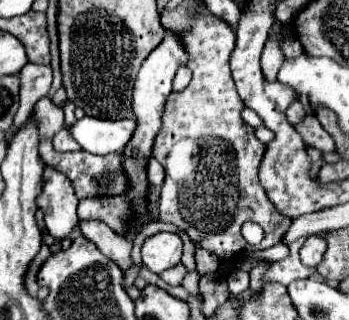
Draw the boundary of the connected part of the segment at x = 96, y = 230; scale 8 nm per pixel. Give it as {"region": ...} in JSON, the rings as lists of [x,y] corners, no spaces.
{"region":[[[86,222],[86,224],[78,224],[82,234],[92,240],[98,250],[108,256],[110,260],[116,262],[116,266],[126,272],[134,266],[134,260],[130,256],[132,252],[132,240],[128,238],[122,238],[122,236],[116,236],[112,230],[108,230],[106,224],[100,224],[100,222]]]}

